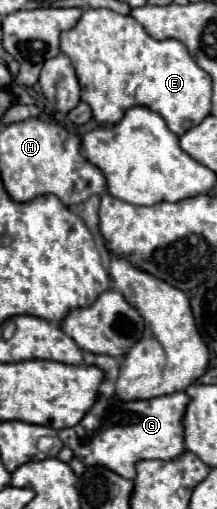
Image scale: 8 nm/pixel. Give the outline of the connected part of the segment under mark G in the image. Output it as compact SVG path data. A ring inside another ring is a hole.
M185 392L131 402L125 402L117 396L99 394L91 410L77 426L63 428L57 434L85 466L103 466L123 478L133 480L135 464L139 460L173 460L185 452L181 418L187 402L189 396Z

